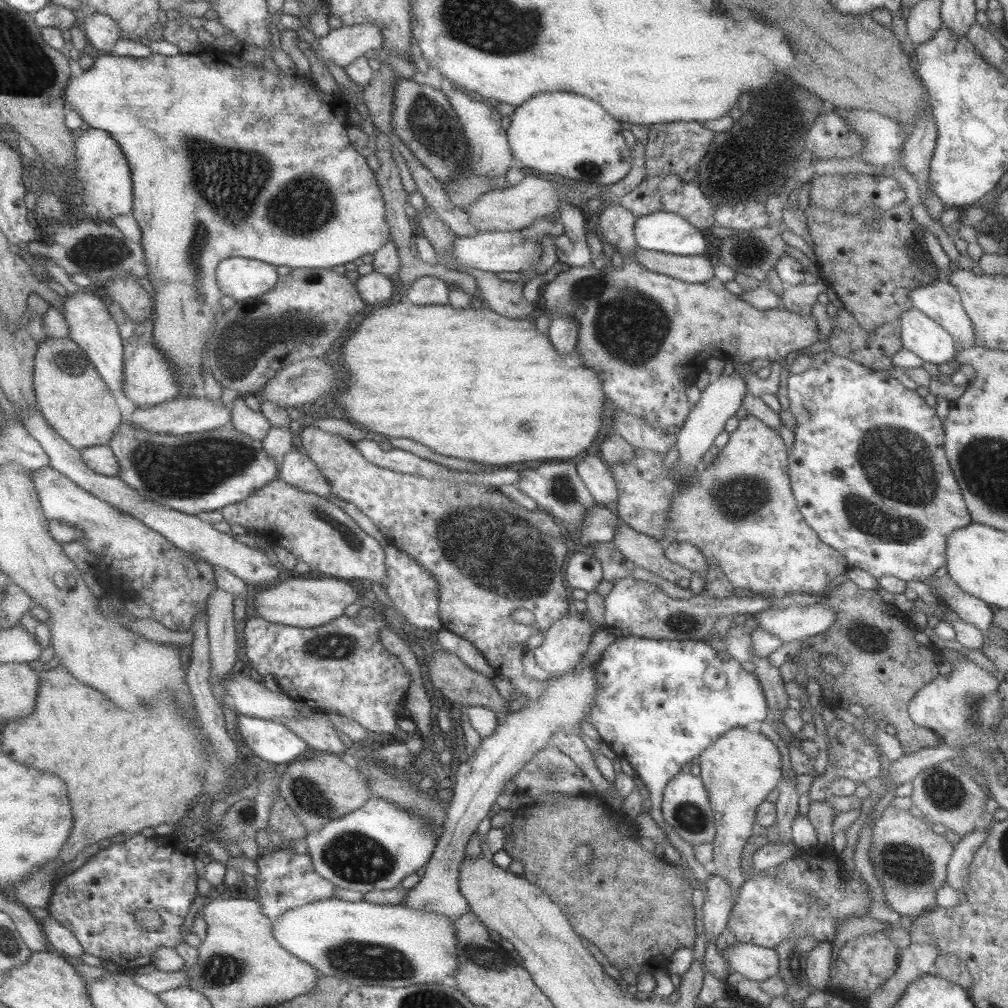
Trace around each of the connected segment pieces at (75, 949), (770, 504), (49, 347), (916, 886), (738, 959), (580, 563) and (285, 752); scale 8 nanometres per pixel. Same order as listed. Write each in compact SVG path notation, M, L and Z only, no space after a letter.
M53 916L44 918L41 923L55 952L74 957L80 957L86 953L84 945L81 944L69 925L63 924Z
M749 414L742 420L740 420L737 428L733 433L729 433L728 440L723 448L716 454L716 458L712 460L712 463L707 465L699 464L693 467L692 473L688 476L688 481L685 482L682 479L682 470L684 468L677 462L675 462L670 472L666 471L663 466L663 453L656 453L647 449L635 449L632 459L628 463L609 463L607 464L611 471L613 480L616 486L616 506L617 517L625 521L633 530L653 537L662 545L675 542L688 542L700 550L700 553L706 558L706 560L714 560L716 565L721 569L721 572L726 576L726 579L735 588L747 588L749 594L762 594L769 595L772 598L779 599L786 595L805 593L810 595L821 594L823 588L837 576L845 574L848 569L846 558L841 556L837 550L833 550L828 544L821 542L817 533L809 528L799 509L796 505L791 487L790 478L787 470L787 454L788 449L785 447L783 440L780 438L778 432L769 429L761 421L755 420L754 416Z
M70 336L64 338L49 337L44 340L44 343L38 345L35 381L38 406L44 412L47 422L75 448L81 450L97 445L109 445L123 425L123 412L113 396L112 388L109 388L83 348Z
M889 803L871 831L871 844L867 851L873 874L881 886L887 908L897 915L911 918L937 908L936 890L946 880L946 864L953 844L942 834L933 833L930 824L913 811L894 809Z
M735 943L721 952L722 959L733 973L761 983L778 973L778 956L775 949L751 943Z
M573 553L565 565L565 582L568 589L579 588L586 593L591 592L602 581L600 562L592 555Z
M238 714L238 736L243 740L245 753L272 764L291 764L308 755L311 748L296 732L279 720L265 720L254 716Z

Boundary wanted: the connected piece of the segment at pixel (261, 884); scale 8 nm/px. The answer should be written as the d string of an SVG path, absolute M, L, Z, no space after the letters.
M288 848L270 849L262 854L257 862L257 867L256 891L253 895L261 902L261 907L263 907L261 912L273 920L285 914L287 910L297 908L297 906L307 906L307 904L335 896L336 884L316 871L312 856L309 853L299 854Z

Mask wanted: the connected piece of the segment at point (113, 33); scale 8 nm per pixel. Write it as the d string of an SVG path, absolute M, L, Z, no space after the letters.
M108 14L88 15L83 31L92 46L105 52L113 52L117 43L125 36L119 23Z

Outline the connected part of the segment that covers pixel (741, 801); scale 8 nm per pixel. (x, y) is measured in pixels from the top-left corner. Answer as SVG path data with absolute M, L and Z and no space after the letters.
M737 727L728 729L725 731L717 740L714 740L701 754L699 757L699 768L701 769L700 773L700 779L702 780L703 788L705 789L706 795L708 796L708 801L710 804L710 807L713 811L714 816L714 827L716 828L716 833L714 836L714 839L712 840L713 845L713 867L712 867L712 873L715 875L722 876L723 879L726 880L726 883L729 883L729 886L732 890L732 899L735 900L737 893L739 892L739 887L746 881L746 878L742 875L742 872L739 869L739 854L741 854L741 849L743 848L743 845L745 844L745 841L750 838L752 835L751 833L751 826L753 826L753 823L755 823L755 813L756 808L761 804L761 802L765 801L765 798L767 798L767 794L773 790L773 788L777 788L779 785L779 782L782 778L781 775L781 754L779 753L779 750L777 749L777 746L769 741L765 735L759 733L759 732L750 732L747 731L744 727Z

